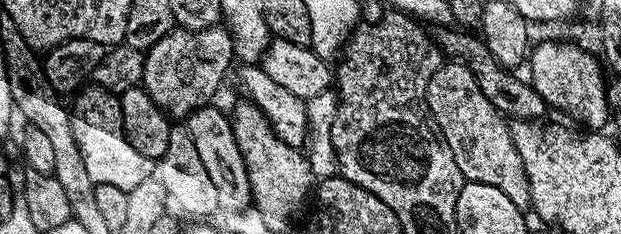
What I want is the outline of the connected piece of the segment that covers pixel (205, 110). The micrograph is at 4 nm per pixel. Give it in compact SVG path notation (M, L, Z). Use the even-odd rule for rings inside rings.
M216 104L201 106L187 115L186 125L190 132L190 140L198 148L198 157L202 160L214 188L218 192L218 204L225 215L239 214L252 206L252 189L250 176L246 172L246 164L236 137L232 131L232 120L227 113L216 107Z

